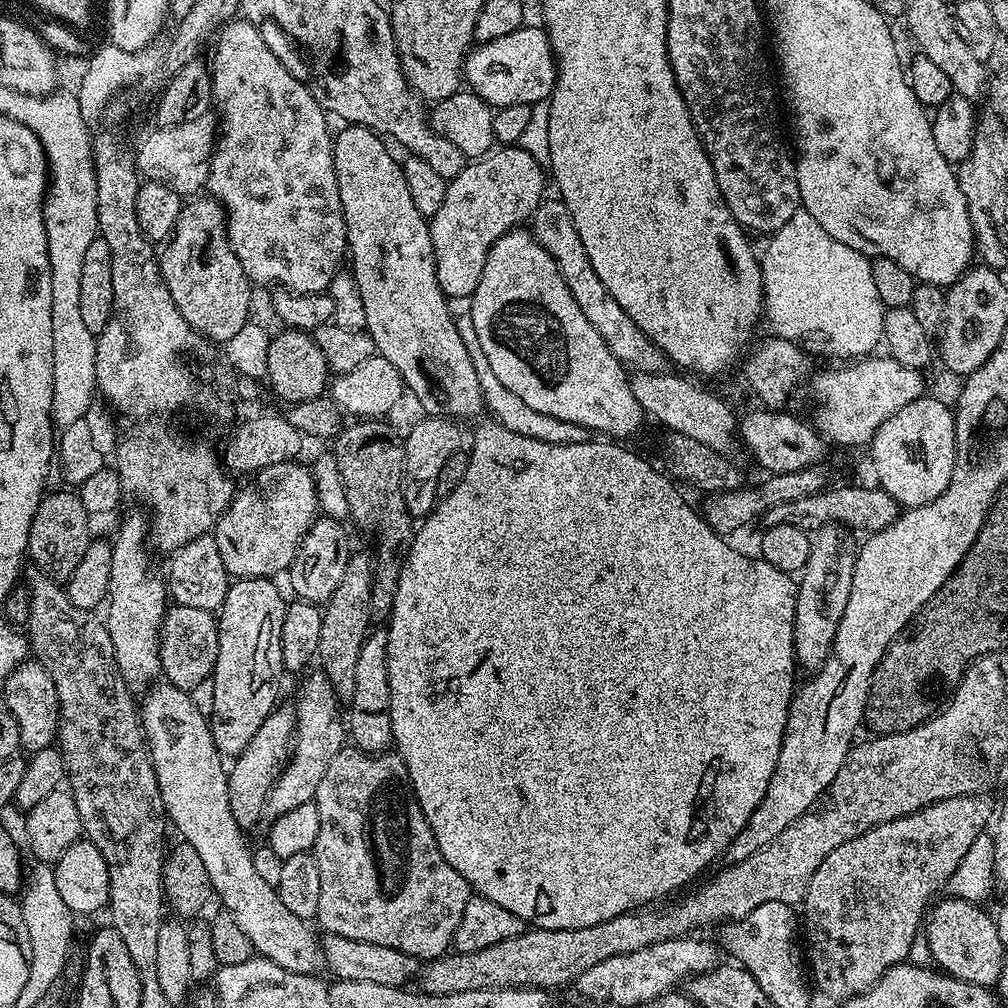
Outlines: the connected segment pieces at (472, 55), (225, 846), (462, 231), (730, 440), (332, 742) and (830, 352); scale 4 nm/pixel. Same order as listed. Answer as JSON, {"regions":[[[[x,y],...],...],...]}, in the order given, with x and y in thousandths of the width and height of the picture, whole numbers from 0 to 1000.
{"regions":[[[[521,26],[498,38],[472,44],[460,58],[459,78],[463,86],[489,108],[515,103],[539,104],[552,84],[552,56],[539,27]]],[[[166,677],[148,682],[142,690],[143,695],[140,693],[137,698],[139,721],[157,772],[163,809],[170,820],[172,817],[179,824],[183,832],[180,834],[196,843],[196,851],[200,851],[204,867],[208,867],[213,892],[222,896],[219,897],[221,904],[236,915],[257,947],[276,954],[280,962],[292,962],[292,966],[316,965],[319,933],[316,928],[313,930],[314,922],[307,914],[296,911],[296,907],[288,907],[288,903],[280,899],[274,881],[256,868],[251,842],[242,834],[243,822],[238,821],[236,815],[232,815],[232,808],[228,808],[226,762],[223,751],[218,749],[216,740],[212,740],[207,711],[202,711],[201,704],[187,691],[189,689],[184,684]]],[[[500,145],[485,151],[483,155],[461,162],[458,173],[443,180],[442,196],[438,196],[438,204],[435,204],[425,223],[429,237],[429,251],[433,257],[433,276],[441,295],[467,294],[474,284],[474,276],[478,276],[478,264],[482,264],[486,244],[490,244],[490,240],[494,240],[498,232],[527,219],[533,204],[542,194],[540,190],[542,167],[539,162],[537,163],[520,148],[520,145]]],[[[666,368],[626,370],[629,395],[633,395],[640,414],[647,416],[648,413],[656,421],[656,426],[681,431],[681,435],[688,435],[688,438],[696,438],[696,442],[704,442],[704,446],[725,449],[725,444],[732,440],[731,410],[726,410],[725,403],[716,394],[698,385],[689,385],[682,377],[682,372]]],[[[319,665],[313,666],[307,666],[301,672],[303,675],[298,683],[298,691],[292,695],[294,721],[292,733],[288,738],[288,749],[266,789],[264,806],[270,812],[284,808],[284,804],[292,804],[292,800],[311,797],[315,776],[319,776],[319,768],[323,768],[323,760],[327,760],[329,752],[336,748],[343,738],[343,718],[339,713],[338,699],[337,702],[333,699],[333,685],[325,670]]],[[[797,208],[790,210],[788,216],[784,216],[784,220],[780,220],[780,224],[776,224],[772,229],[765,231],[762,247],[756,250],[753,255],[754,271],[756,272],[756,280],[758,281],[758,309],[760,317],[766,320],[765,328],[769,332],[774,333],[778,337],[788,339],[793,345],[801,346],[803,350],[818,349],[821,353],[826,353],[826,358],[841,359],[846,355],[856,355],[866,348],[865,345],[870,340],[874,340],[876,334],[876,315],[879,309],[874,296],[871,294],[870,285],[867,284],[866,273],[864,272],[865,258],[856,254],[851,248],[847,248],[843,244],[839,244],[835,240],[831,240],[827,236],[823,236],[823,232],[819,232],[819,228],[815,228],[815,224],[809,218],[805,212]]]]}

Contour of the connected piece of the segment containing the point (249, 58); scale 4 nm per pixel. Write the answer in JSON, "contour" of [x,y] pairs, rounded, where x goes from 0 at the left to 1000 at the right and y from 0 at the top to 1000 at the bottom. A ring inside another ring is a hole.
{"contour":[[[231,18],[213,33],[215,36],[214,41],[210,44],[208,70],[210,72],[209,98],[212,100],[213,110],[216,112],[216,134],[210,149],[210,157],[206,160],[204,190],[209,197],[216,199],[221,204],[222,213],[226,219],[228,244],[232,248],[232,252],[236,252],[236,260],[240,260],[240,268],[251,283],[275,282],[273,285],[278,288],[299,292],[317,292],[328,283],[334,270],[338,269],[340,262],[337,261],[340,258],[342,261],[345,244],[345,229],[341,219],[339,200],[335,192],[335,181],[331,173],[331,157],[329,156],[331,135],[328,130],[325,132],[326,116],[312,91],[309,91],[296,76],[290,75],[289,69],[274,57],[273,50],[262,41],[261,34],[254,28],[257,27],[251,21]]]}

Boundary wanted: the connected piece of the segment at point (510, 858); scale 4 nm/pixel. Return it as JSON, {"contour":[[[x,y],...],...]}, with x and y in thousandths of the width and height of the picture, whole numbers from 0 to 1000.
{"contour":[[[483,415],[483,416],[484,416],[484,417],[480,417],[480,418],[478,418],[478,419],[477,419],[477,421],[476,421],[476,422],[474,422],[474,423],[473,423],[473,425],[472,425],[472,430],[470,430],[470,431],[469,431],[469,433],[468,433],[468,437],[469,437],[469,440],[468,440],[468,444],[467,444],[467,443],[466,443],[466,447],[465,447],[465,448],[464,448],[464,461],[463,461],[463,462],[462,462],[462,474],[458,474],[458,478],[454,478],[454,482],[450,482],[450,486],[446,486],[446,490],[445,490],[445,491],[444,491],[444,492],[441,492],[441,493],[439,493],[439,495],[438,495],[438,496],[437,496],[437,497],[436,497],[436,499],[434,499],[434,501],[433,501],[433,503],[432,503],[432,504],[430,504],[430,505],[429,505],[429,507],[428,507],[428,508],[426,508],[426,509],[425,509],[425,511],[424,511],[424,512],[422,512],[422,513],[420,513],[420,516],[419,516],[419,519],[418,519],[418,520],[421,520],[421,521],[419,521],[419,522],[418,522],[418,524],[417,524],[417,521],[416,521],[416,523],[414,523],[414,524],[413,524],[413,525],[412,525],[412,528],[411,528],[411,531],[410,531],[410,534],[409,534],[409,541],[408,541],[408,542],[407,542],[407,546],[406,546],[406,547],[405,547],[405,551],[404,551],[404,552],[402,552],[402,554],[401,554],[401,561],[400,561],[400,562],[399,562],[399,565],[398,565],[398,566],[397,566],[397,572],[396,572],[396,573],[395,573],[395,585],[394,585],[394,586],[393,586],[393,588],[392,588],[392,589],[391,589],[391,597],[390,597],[390,603],[389,603],[389,607],[388,607],[388,608],[387,608],[387,609],[386,609],[386,611],[385,611],[385,613],[384,613],[384,616],[383,616],[383,626],[384,626],[384,629],[385,629],[385,640],[384,640],[384,641],[383,641],[383,665],[384,665],[384,666],[385,666],[385,676],[386,676],[386,677],[387,677],[387,716],[388,716],[388,717],[389,717],[389,737],[390,737],[390,739],[391,739],[391,745],[392,745],[392,746],[393,746],[393,747],[395,747],[395,748],[396,748],[396,750],[397,750],[397,751],[398,751],[398,752],[399,752],[399,756],[400,756],[400,757],[401,757],[401,759],[402,759],[402,760],[403,760],[403,764],[404,764],[404,765],[405,765],[405,774],[406,774],[406,776],[407,776],[407,777],[409,777],[409,787],[411,787],[411,789],[412,789],[412,790],[413,790],[413,795],[414,795],[414,796],[415,796],[415,800],[416,800],[416,801],[417,801],[417,803],[418,803],[418,804],[419,804],[419,808],[423,808],[423,815],[427,815],[427,823],[431,823],[431,831],[432,831],[432,832],[433,832],[433,834],[434,834],[434,835],[435,835],[435,843],[438,843],[438,851],[442,851],[442,855],[446,855],[446,859],[450,859],[450,863],[454,863],[454,867],[458,867],[458,871],[462,871],[462,875],[463,875],[463,876],[464,876],[464,878],[465,878],[465,879],[466,879],[466,880],[467,880],[467,881],[468,881],[468,883],[469,883],[469,886],[471,886],[471,888],[473,888],[473,889],[477,889],[477,890],[478,890],[478,891],[486,891],[486,895],[491,895],[491,897],[493,897],[493,898],[494,898],[494,899],[498,899],[498,900],[500,900],[500,901],[501,901],[501,903],[506,903],[506,907],[514,907],[514,911],[518,911],[518,912],[519,912],[519,913],[520,913],[520,916],[521,916],[521,918],[524,918],[524,919],[527,919],[527,920],[529,920],[529,921],[541,921],[541,922],[542,922],[542,923],[573,923],[573,922],[574,922],[574,921],[580,921],[580,920],[581,920],[581,919],[593,919],[593,915],[605,915],[605,911],[613,911],[613,910],[614,910],[614,909],[616,909],[616,908],[617,908],[617,907],[621,907],[621,906],[622,906],[622,905],[630,905],[630,904],[632,904],[632,903],[635,903],[635,902],[638,902],[638,901],[639,901],[639,900],[640,900],[640,899],[647,899],[647,898],[650,898],[650,897],[647,897],[647,896],[649,896],[649,895],[650,895],[650,893],[655,893],[655,892],[657,892],[657,891],[658,891],[658,889],[663,889],[663,888],[665,888],[665,887],[666,887],[666,885],[671,885],[671,884],[673,884],[673,883],[674,883],[674,881],[679,881],[679,880],[681,880],[681,879],[682,879],[682,877],[683,877],[683,876],[685,876],[685,875],[686,875],[686,873],[687,873],[687,872],[688,872],[688,871],[689,871],[689,869],[690,869],[690,868],[692,868],[692,867],[693,867],[693,865],[698,865],[698,864],[700,864],[700,863],[701,863],[701,861],[702,861],[702,860],[704,860],[704,859],[705,859],[705,857],[706,857],[706,856],[708,856],[708,855],[709,855],[709,853],[710,853],[710,852],[712,852],[712,851],[713,851],[713,849],[714,849],[714,852],[715,852],[715,849],[716,849],[716,846],[717,846],[717,845],[718,845],[718,844],[719,844],[719,842],[721,842],[721,840],[722,840],[722,838],[723,838],[723,837],[725,837],[725,836],[726,836],[726,832],[727,832],[727,831],[728,831],[728,830],[730,830],[730,829],[731,829],[731,828],[732,828],[732,827],[733,827],[733,825],[734,825],[734,824],[735,824],[735,823],[736,823],[736,819],[740,819],[740,815],[741,815],[741,814],[742,814],[742,813],[743,813],[743,812],[744,812],[744,808],[748,808],[748,804],[749,804],[749,803],[750,803],[750,801],[751,801],[751,800],[752,800],[752,796],[756,796],[756,792],[757,792],[757,791],[758,791],[758,789],[759,789],[759,788],[760,788],[760,784],[761,784],[761,783],[762,783],[762,781],[763,781],[763,780],[764,780],[764,772],[765,772],[765,771],[766,771],[766,769],[767,769],[767,768],[768,768],[768,760],[772,760],[772,744],[776,744],[776,732],[777,732],[777,731],[778,731],[778,725],[779,725],[779,724],[780,724],[780,716],[781,716],[781,715],[782,715],[782,705],[783,705],[783,704],[784,704],[784,696],[785,696],[785,695],[786,695],[786,688],[787,688],[787,686],[788,686],[788,684],[789,684],[789,683],[790,683],[790,682],[791,682],[791,679],[792,679],[792,674],[791,674],[791,675],[790,675],[790,667],[791,667],[791,668],[792,668],[792,656],[791,656],[791,654],[790,654],[790,642],[789,642],[789,641],[788,641],[788,605],[789,605],[789,604],[790,604],[790,585],[791,585],[791,582],[792,582],[792,579],[791,579],[791,576],[790,576],[790,575],[789,575],[789,574],[787,574],[787,572],[786,572],[786,575],[785,575],[785,573],[784,573],[784,572],[782,572],[782,571],[785,571],[785,570],[783,570],[783,568],[782,568],[782,567],[781,567],[781,566],[779,566],[779,564],[777,564],[777,563],[769,563],[769,563],[768,563],[768,562],[764,562],[764,558],[760,558],[760,557],[759,557],[759,556],[758,556],[758,555],[756,555],[756,554],[749,554],[749,555],[750,555],[750,556],[745,556],[745,554],[744,554],[744,553],[742,553],[742,552],[737,552],[737,550],[736,550],[736,549],[734,549],[734,548],[733,548],[733,546],[732,546],[732,545],[730,545],[730,544],[725,544],[725,542],[724,542],[724,541],[722,541],[722,539],[723,539],[723,537],[722,537],[722,536],[721,536],[721,535],[719,535],[719,533],[716,533],[716,532],[714,532],[714,531],[712,531],[712,529],[710,529],[710,527],[709,527],[709,526],[708,526],[708,525],[707,525],[707,524],[706,524],[706,523],[704,523],[704,522],[703,522],[703,520],[702,520],[702,519],[700,519],[700,518],[699,518],[699,516],[698,516],[698,513],[697,513],[697,511],[695,511],[695,509],[694,509],[694,508],[693,508],[693,507],[691,507],[691,505],[690,505],[690,508],[689,508],[689,506],[688,506],[688,505],[687,505],[687,504],[686,504],[686,502],[685,502],[685,501],[683,501],[683,500],[682,500],[682,498],[681,498],[681,497],[679,497],[679,492],[678,492],[678,490],[677,490],[677,489],[675,489],[675,488],[674,488],[674,486],[675,486],[675,487],[676,487],[676,485],[675,485],[675,484],[674,484],[674,483],[672,483],[672,481],[671,481],[671,480],[670,480],[670,479],[668,479],[668,477],[667,477],[667,476],[666,476],[666,475],[664,475],[664,473],[663,473],[663,472],[662,472],[662,471],[660,471],[660,469],[659,469],[659,468],[658,468],[658,467],[656,467],[656,465],[655,465],[655,464],[654,464],[654,463],[652,463],[652,464],[653,464],[653,465],[651,465],[651,464],[650,464],[650,462],[649,462],[649,461],[647,461],[647,460],[642,460],[642,458],[641,458],[641,457],[639,457],[639,456],[638,456],[638,454],[637,454],[637,453],[635,453],[635,452],[634,452],[634,450],[633,450],[633,449],[631,449],[631,448],[626,448],[626,446],[625,446],[625,445],[623,445],[623,442],[620,442],[620,441],[619,441],[619,440],[618,440],[618,439],[615,439],[615,438],[595,438],[595,439],[599,439],[599,440],[590,440],[590,438],[584,438],[584,439],[581,439],[581,440],[547,440],[547,439],[546,439],[546,438],[538,438],[538,438],[537,438],[537,437],[531,437],[531,436],[530,436],[530,435],[526,435],[526,434],[525,434],[525,433],[519,433],[519,432],[518,432],[518,431],[514,431],[514,430],[513,430],[513,429],[511,429],[511,428],[510,428],[510,427],[508,427],[508,426],[506,426],[506,425],[504,425],[504,424],[503,424],[503,423],[502,423],[502,422],[500,422],[500,421],[498,421],[498,420],[496,420],[496,418],[495,418],[495,417],[493,417],[493,416],[491,416],[491,415]]]}

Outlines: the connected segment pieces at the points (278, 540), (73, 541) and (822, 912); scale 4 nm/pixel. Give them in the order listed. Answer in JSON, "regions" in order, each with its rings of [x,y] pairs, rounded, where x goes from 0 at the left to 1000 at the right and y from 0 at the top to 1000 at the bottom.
{"regions":[[[[298,458],[273,460],[264,462],[253,469],[252,474],[242,485],[235,487],[226,500],[226,504],[218,511],[212,525],[216,538],[216,550],[220,550],[220,562],[224,562],[227,572],[245,573],[247,571],[273,572],[273,567],[285,568],[294,553],[296,542],[308,526],[308,522],[315,514],[313,484],[311,469],[302,465]]],[[[52,486],[40,493],[36,501],[34,518],[30,518],[27,551],[32,552],[31,559],[40,566],[57,577],[66,577],[69,569],[73,569],[77,558],[81,558],[81,550],[85,550],[89,539],[87,532],[87,516],[89,510],[85,502],[81,502],[78,491],[71,486]]],[[[967,789],[947,790],[921,798],[902,810],[875,815],[819,847],[819,855],[808,863],[808,871],[804,871],[804,879],[796,894],[800,956],[804,961],[805,975],[808,980],[810,975],[815,987],[840,994],[863,982],[863,978],[867,978],[885,958],[901,952],[903,938],[914,928],[915,914],[922,904],[921,895],[925,888],[939,878],[958,849],[958,843],[966,839],[966,831],[977,828],[985,813],[985,799],[983,802],[978,795],[968,793],[972,792]]]]}

